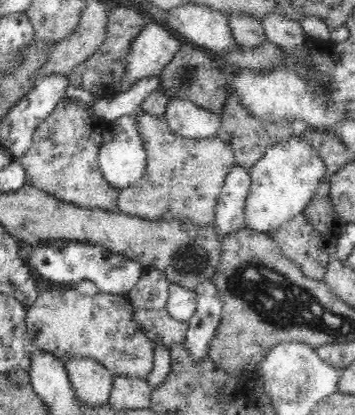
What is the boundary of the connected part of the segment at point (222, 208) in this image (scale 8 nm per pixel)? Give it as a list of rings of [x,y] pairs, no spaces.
[[[237,166],[225,177],[224,187],[215,209],[215,226],[220,236],[247,228],[244,220],[245,203],[251,187],[250,173]]]

